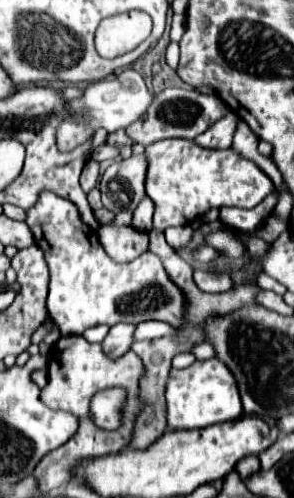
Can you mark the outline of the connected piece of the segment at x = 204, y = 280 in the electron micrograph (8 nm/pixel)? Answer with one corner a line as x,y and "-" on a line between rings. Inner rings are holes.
194,271
194,281
204,293
226,293
234,289
234,281
230,275
212,275
206,271

